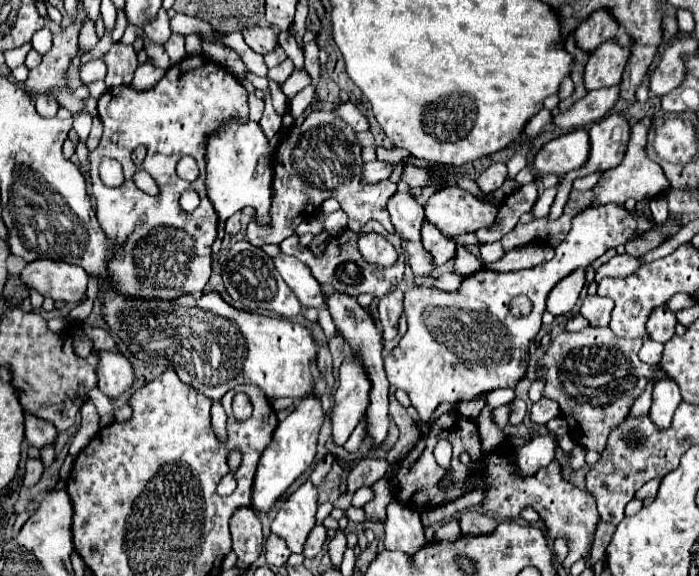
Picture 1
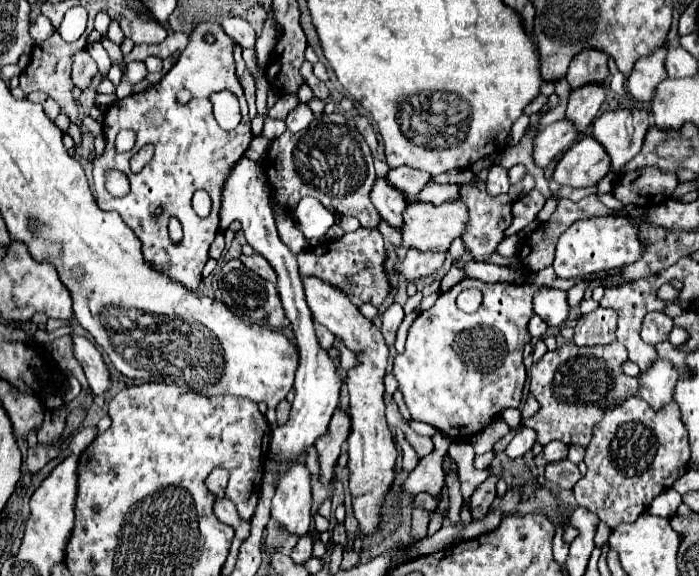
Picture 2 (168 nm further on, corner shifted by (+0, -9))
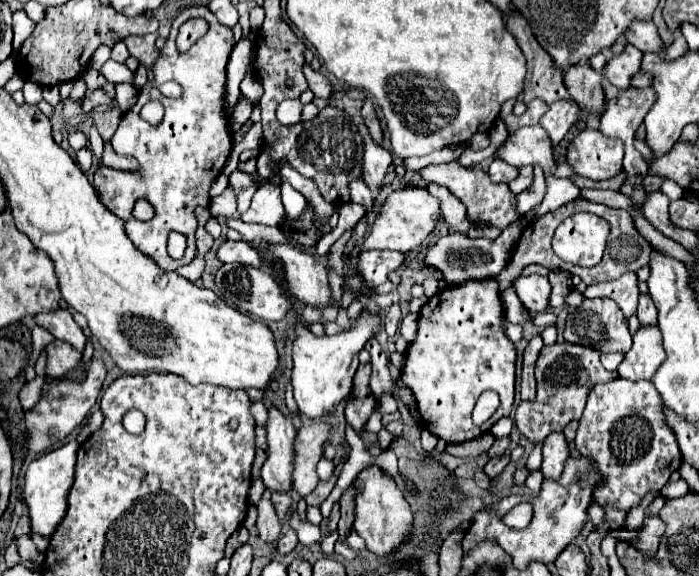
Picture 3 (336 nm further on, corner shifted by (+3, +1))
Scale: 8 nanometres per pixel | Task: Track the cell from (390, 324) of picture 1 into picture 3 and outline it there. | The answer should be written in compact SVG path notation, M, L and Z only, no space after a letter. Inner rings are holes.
M393 304L391 310L385 314L383 318L383 326L385 326L385 332L387 336L393 336L397 330L399 330L399 322L401 322L401 310L399 310L399 304Z

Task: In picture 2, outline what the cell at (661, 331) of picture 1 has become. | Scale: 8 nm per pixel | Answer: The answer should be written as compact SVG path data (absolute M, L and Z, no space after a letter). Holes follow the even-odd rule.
M648 312L642 322L642 340L646 344L658 344L662 340L668 340L672 326L672 318L668 318L664 312Z

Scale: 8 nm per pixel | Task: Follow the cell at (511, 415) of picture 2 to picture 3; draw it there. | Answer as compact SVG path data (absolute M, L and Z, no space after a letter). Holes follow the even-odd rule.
M507 416L507 418L501 418L501 420L491 428L491 432L493 432L495 438L503 438L503 436L509 436L511 428L513 428L513 420Z

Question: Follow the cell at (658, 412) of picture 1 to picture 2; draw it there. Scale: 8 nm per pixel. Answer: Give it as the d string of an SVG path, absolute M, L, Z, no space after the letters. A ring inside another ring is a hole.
M656 358L650 368L638 376L638 396L658 410L658 406L672 402L672 390L676 380L678 372L674 370L674 364L670 360Z

